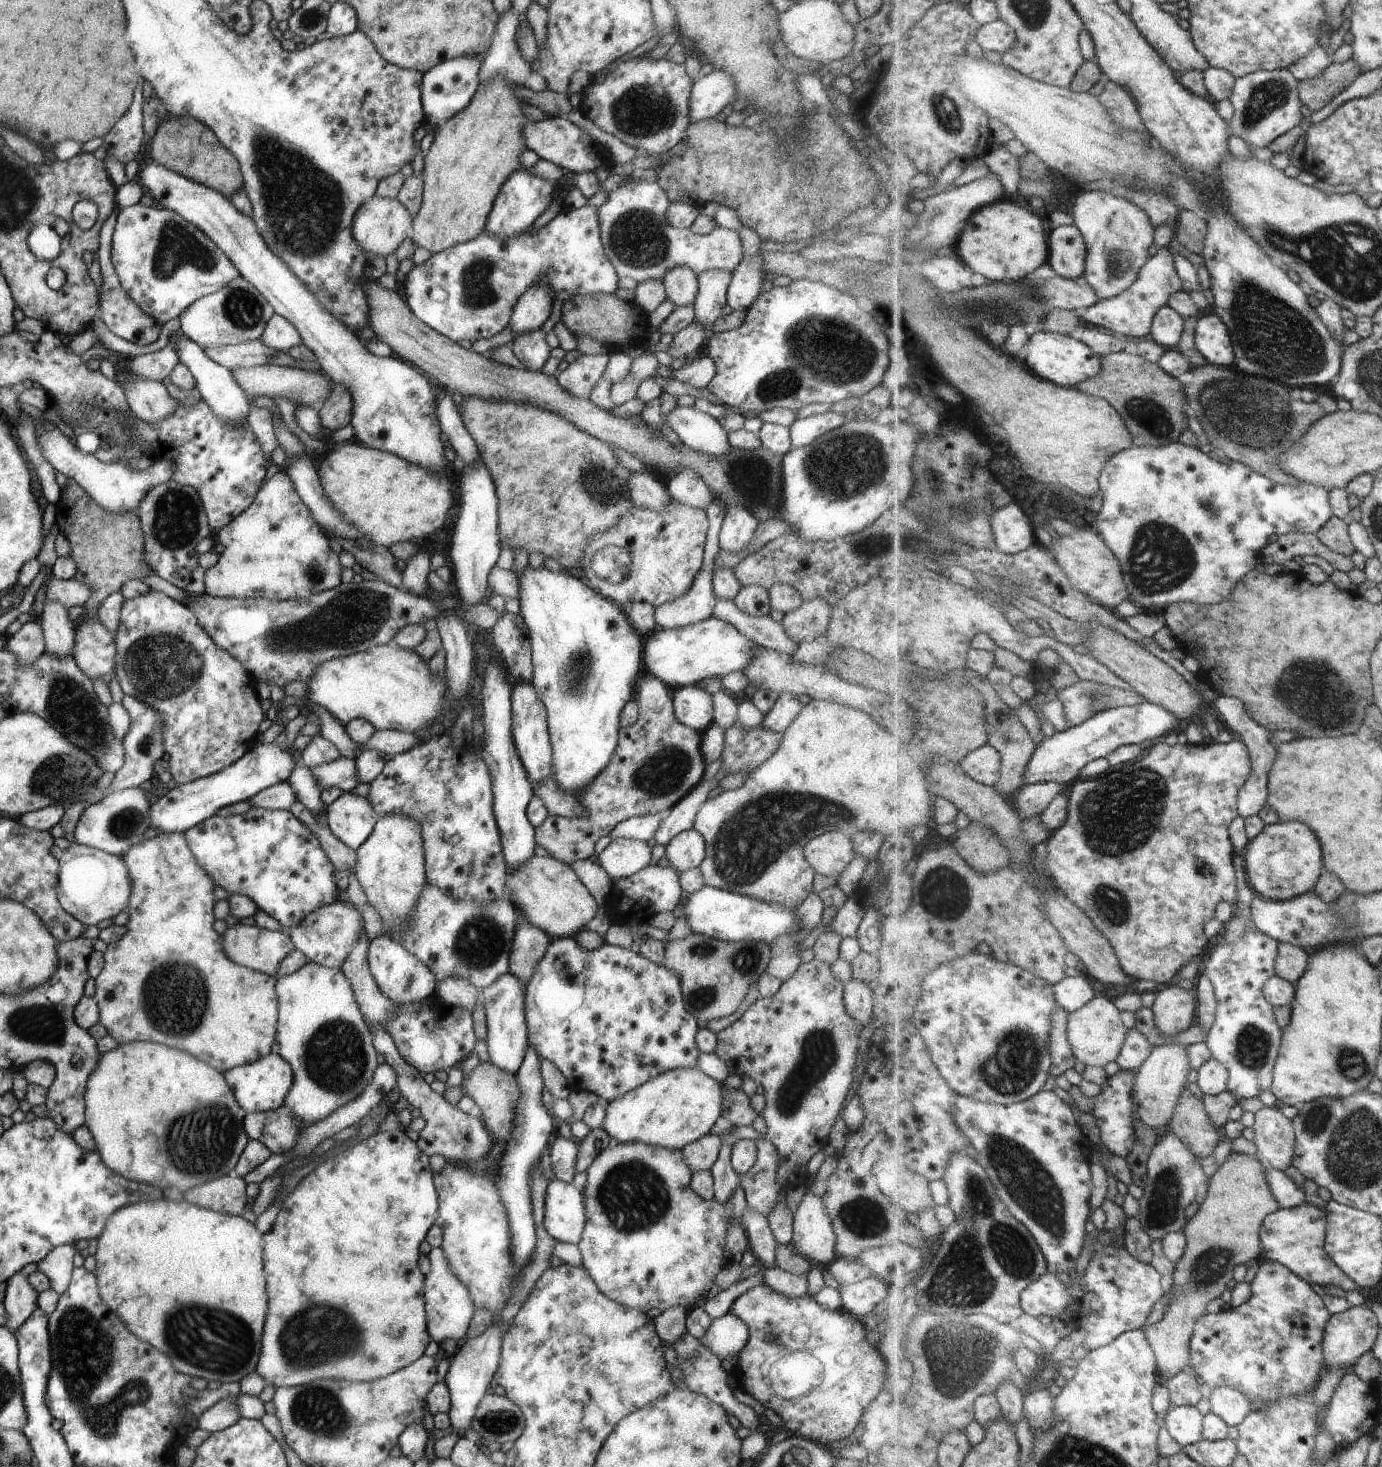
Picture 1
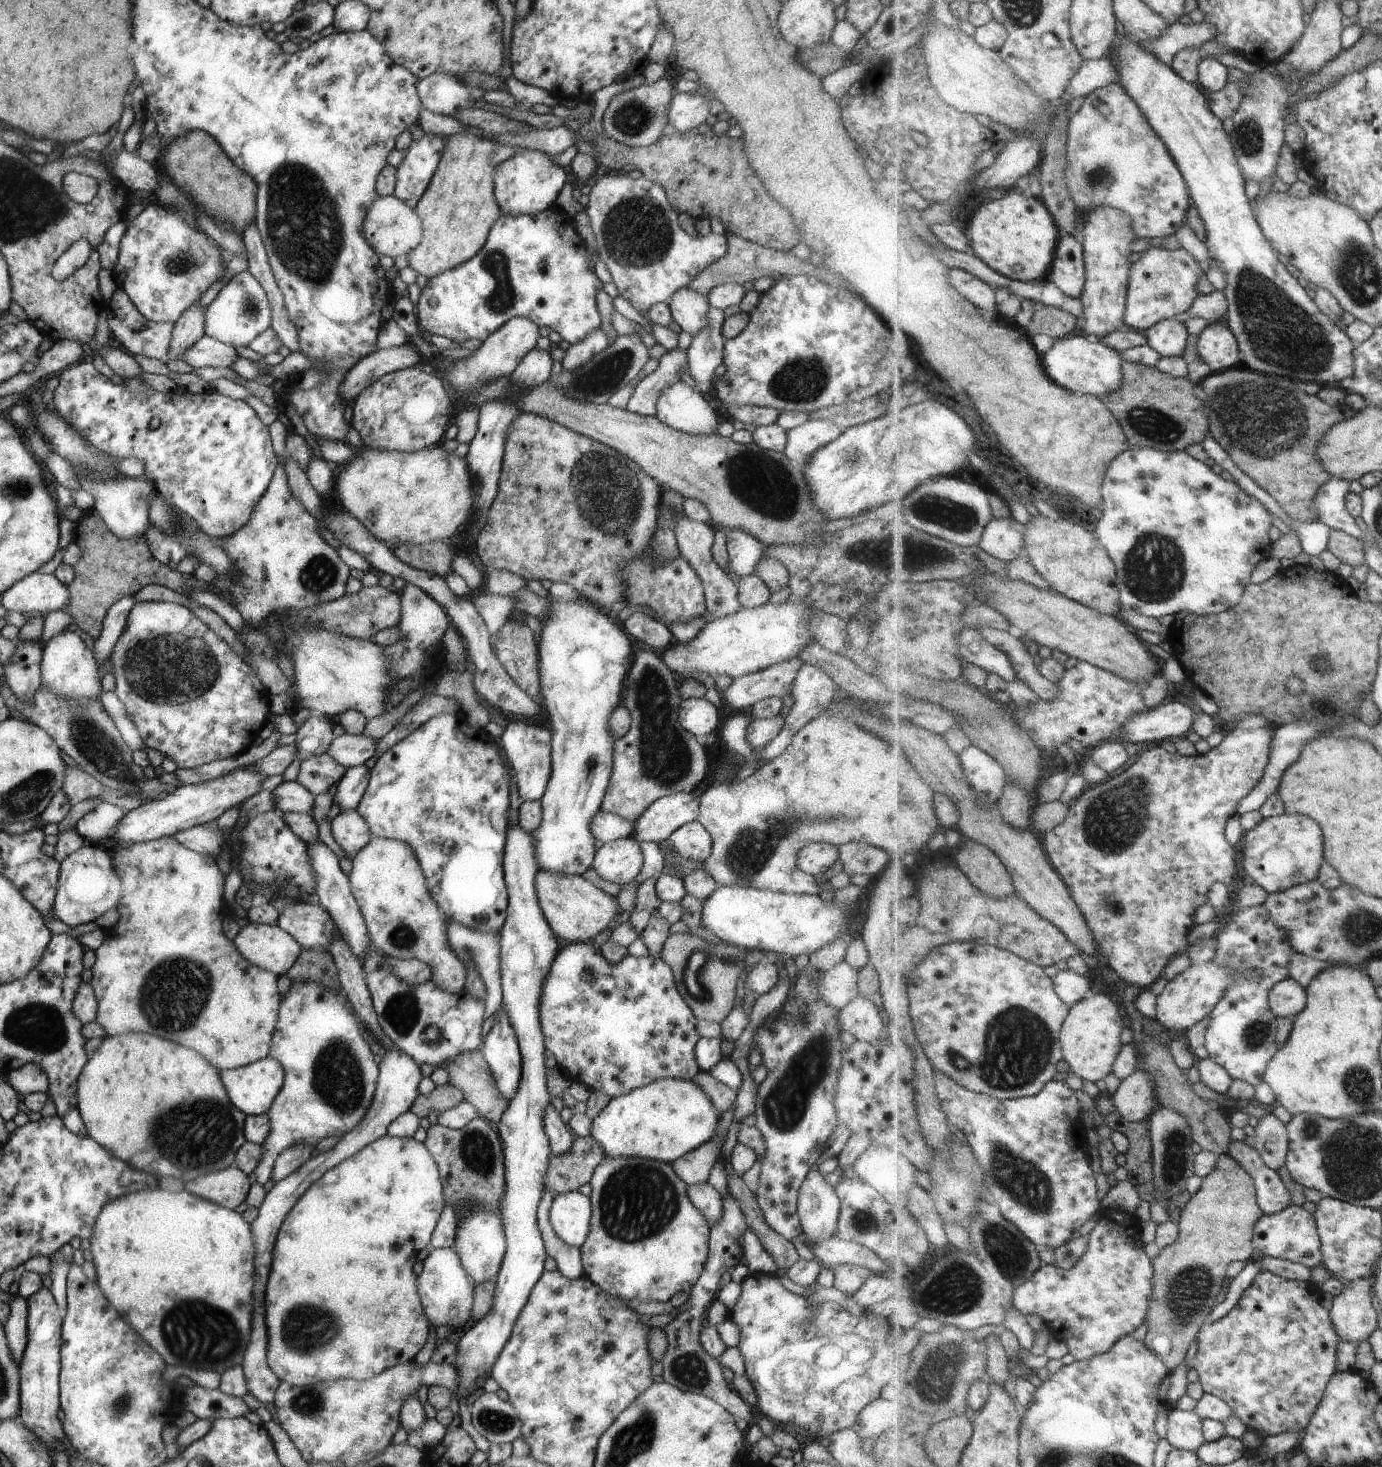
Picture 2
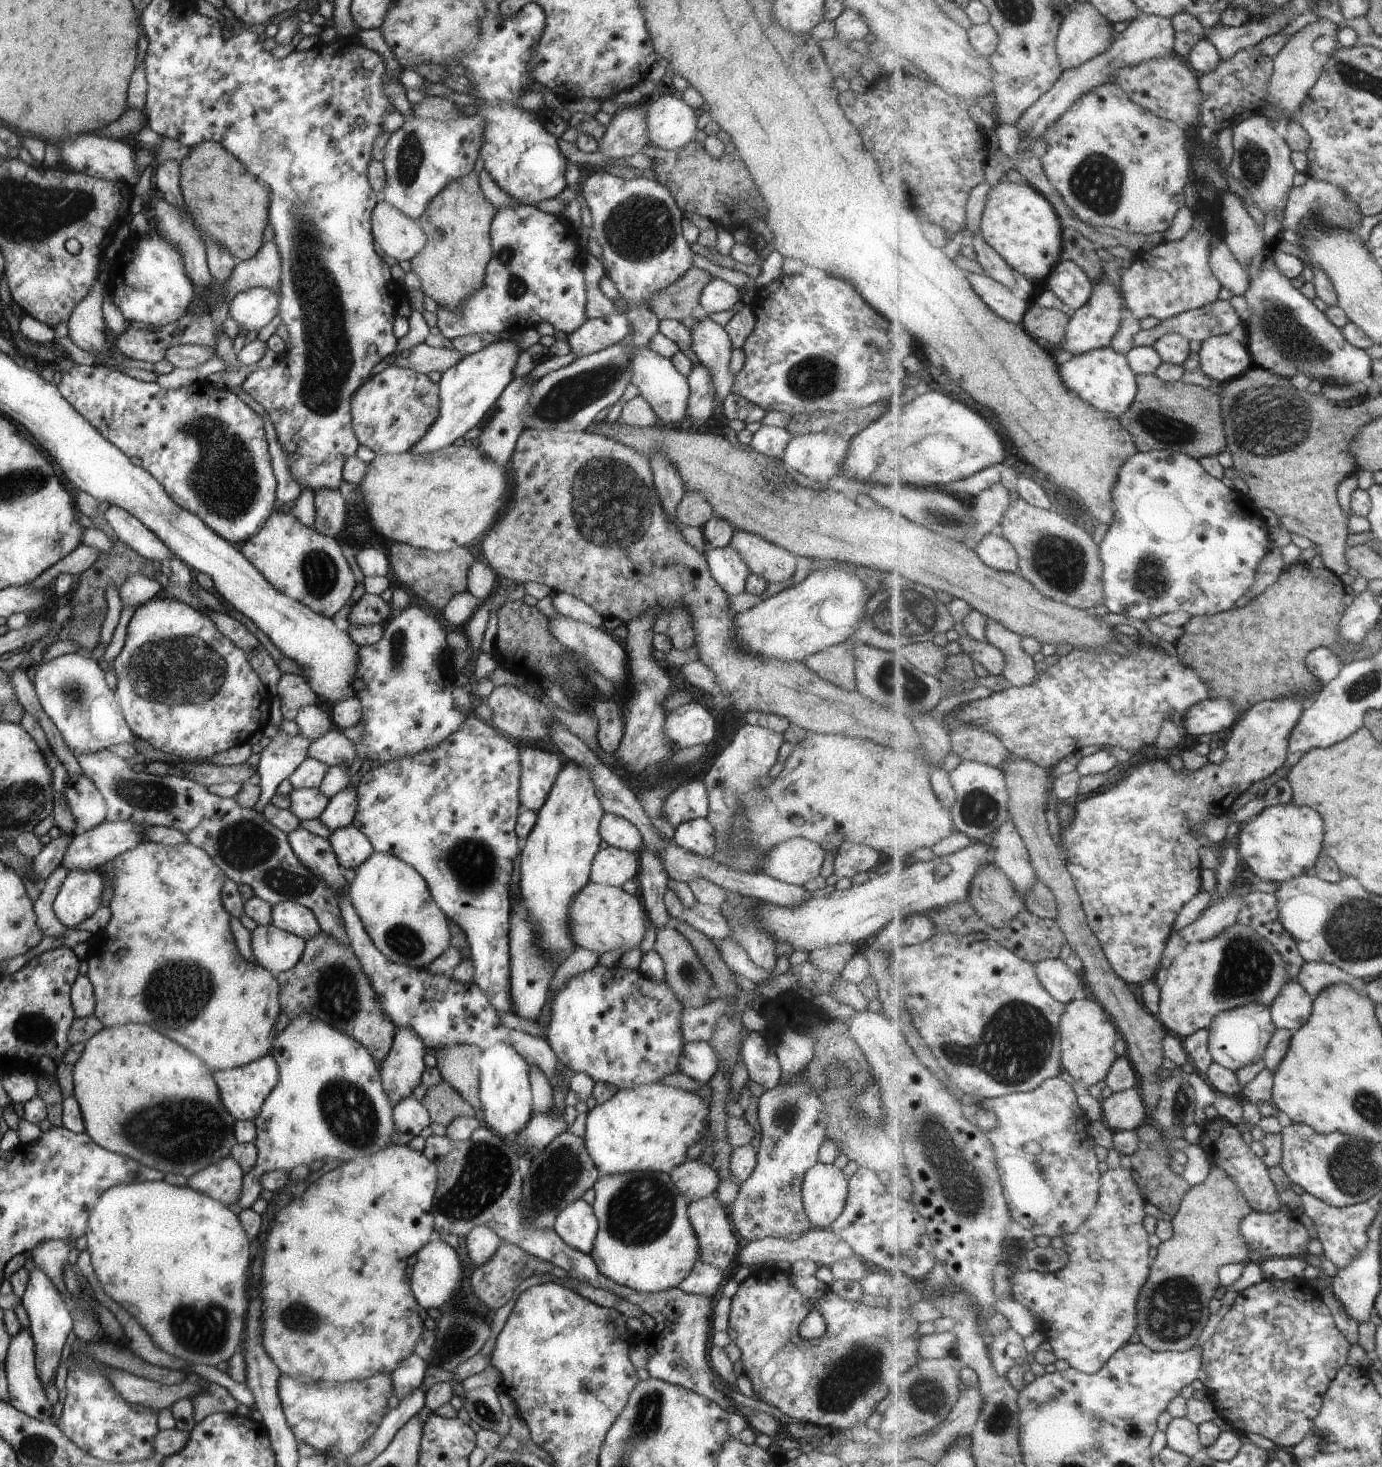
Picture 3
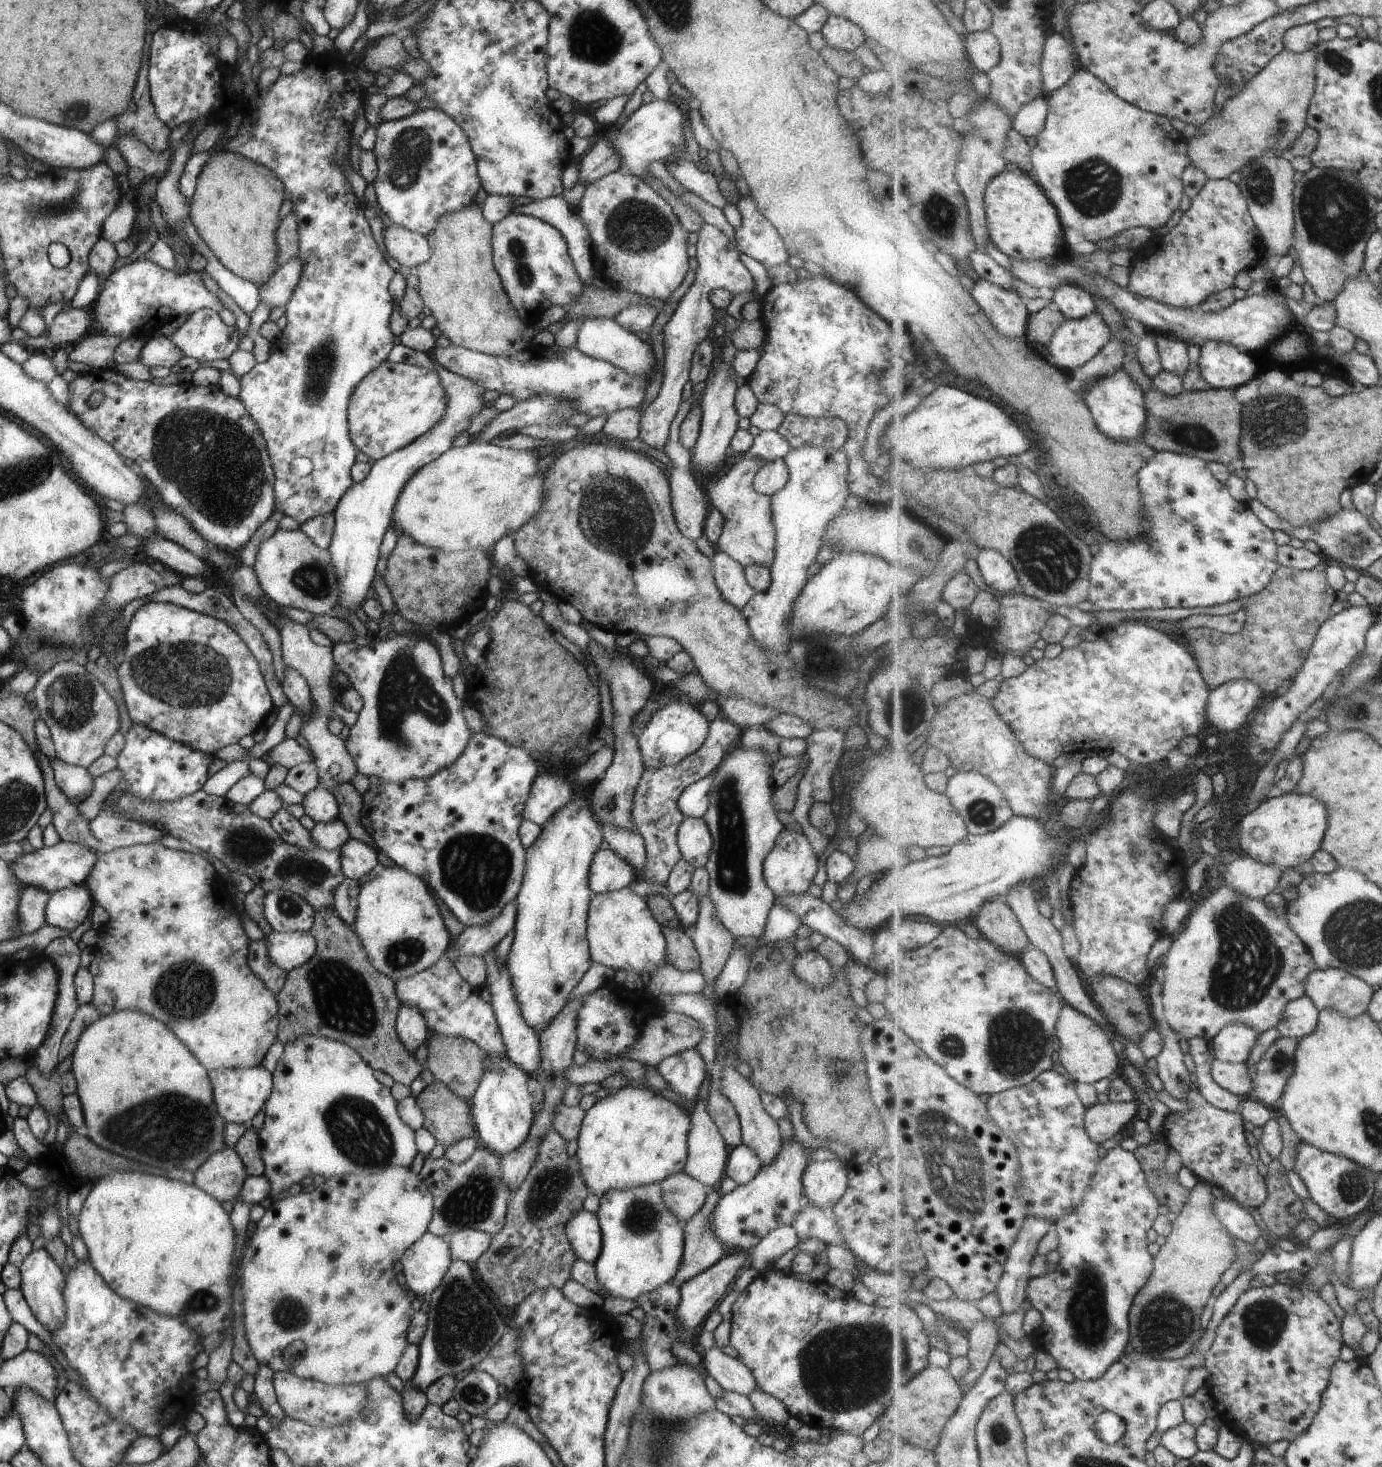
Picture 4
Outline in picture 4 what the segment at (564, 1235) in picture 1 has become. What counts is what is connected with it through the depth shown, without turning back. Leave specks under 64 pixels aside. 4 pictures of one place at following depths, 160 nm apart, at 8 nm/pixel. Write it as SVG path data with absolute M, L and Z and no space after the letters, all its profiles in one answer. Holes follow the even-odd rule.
M579 1210L564 1224L564 1231L577 1259L593 1264L600 1251L600 1226L595 1213Z

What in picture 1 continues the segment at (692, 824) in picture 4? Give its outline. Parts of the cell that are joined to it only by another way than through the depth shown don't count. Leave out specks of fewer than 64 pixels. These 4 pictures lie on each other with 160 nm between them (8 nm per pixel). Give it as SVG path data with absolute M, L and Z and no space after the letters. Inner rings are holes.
M682 830L667 842L664 858L679 873L699 867L705 858L705 840L697 830Z

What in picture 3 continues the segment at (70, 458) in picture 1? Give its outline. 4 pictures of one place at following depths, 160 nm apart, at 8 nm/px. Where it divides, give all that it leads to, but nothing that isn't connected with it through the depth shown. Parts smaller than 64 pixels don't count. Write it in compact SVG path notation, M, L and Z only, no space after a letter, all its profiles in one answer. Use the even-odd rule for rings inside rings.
M109 505L102 512L102 515L118 536L118 540L142 557L158 560L165 564L173 557L172 552L164 542L161 542L148 528L141 524L140 520L137 520L120 506Z

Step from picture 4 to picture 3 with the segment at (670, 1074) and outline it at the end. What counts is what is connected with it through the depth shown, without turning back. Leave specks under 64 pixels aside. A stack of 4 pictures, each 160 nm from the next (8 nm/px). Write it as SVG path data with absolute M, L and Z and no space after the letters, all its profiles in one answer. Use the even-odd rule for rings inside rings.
M707 1041L685 1043L677 1066L679 1073L702 1083L706 1083L718 1069L715 1051Z

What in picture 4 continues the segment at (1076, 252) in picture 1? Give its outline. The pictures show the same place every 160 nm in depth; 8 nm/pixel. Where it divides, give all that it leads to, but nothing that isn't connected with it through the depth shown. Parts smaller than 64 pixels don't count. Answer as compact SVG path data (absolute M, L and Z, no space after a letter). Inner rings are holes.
M1075 283L1062 284L1054 290L1051 298L1054 307L1058 308L1068 319L1082 319L1097 312L1094 296Z

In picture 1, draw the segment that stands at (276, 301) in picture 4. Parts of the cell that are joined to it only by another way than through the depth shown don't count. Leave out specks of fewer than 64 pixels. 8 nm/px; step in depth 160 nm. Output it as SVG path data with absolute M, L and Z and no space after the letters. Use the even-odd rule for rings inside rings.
M237 276L223 288L195 299L177 318L180 320L179 331L204 349L235 345L259 337L273 313L272 306L261 293L243 277Z

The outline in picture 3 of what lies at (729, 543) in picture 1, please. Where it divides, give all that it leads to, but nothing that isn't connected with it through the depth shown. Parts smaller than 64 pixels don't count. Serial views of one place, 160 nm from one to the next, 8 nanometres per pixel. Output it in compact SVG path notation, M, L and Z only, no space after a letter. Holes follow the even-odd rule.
M728 544L723 548L707 548L704 554L709 574L727 596L744 591L750 570L740 554Z

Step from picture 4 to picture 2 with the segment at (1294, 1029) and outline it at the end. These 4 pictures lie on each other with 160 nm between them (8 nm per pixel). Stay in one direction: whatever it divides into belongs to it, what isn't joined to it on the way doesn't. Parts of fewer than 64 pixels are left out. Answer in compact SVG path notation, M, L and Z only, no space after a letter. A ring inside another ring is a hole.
M1293 978L1275 984L1269 994L1270 1006L1276 1018L1294 1021L1307 1008L1307 990Z

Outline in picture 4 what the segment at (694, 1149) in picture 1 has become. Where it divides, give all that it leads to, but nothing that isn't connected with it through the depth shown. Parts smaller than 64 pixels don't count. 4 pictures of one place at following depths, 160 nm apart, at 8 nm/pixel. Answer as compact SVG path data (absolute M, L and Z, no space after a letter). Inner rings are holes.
M685 1171L670 1174L660 1180L663 1202L681 1221L685 1222L703 1204L705 1197L713 1190L701 1184Z

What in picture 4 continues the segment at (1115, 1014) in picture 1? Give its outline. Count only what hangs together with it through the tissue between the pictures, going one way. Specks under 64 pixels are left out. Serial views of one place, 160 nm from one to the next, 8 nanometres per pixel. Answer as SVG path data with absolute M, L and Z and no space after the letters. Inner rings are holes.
M1064 1005L1062 1016L1056 1026L1059 1050L1056 1059L1067 1070L1076 1083L1093 1083L1115 1076L1122 1055L1113 1050L1108 1032L1089 1015L1083 1014L1077 1007Z

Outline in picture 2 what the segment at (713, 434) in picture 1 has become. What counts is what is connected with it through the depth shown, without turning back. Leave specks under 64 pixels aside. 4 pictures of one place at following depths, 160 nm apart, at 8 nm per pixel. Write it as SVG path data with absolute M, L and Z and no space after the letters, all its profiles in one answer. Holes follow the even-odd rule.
M675 380L659 392L654 416L669 428L686 434L714 434L717 418L709 405L690 386Z

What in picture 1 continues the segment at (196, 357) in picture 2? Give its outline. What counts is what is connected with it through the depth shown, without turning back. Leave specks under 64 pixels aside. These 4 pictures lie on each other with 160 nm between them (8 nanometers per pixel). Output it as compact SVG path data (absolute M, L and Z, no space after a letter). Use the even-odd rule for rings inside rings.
M260 336L235 345L211 346L203 349L204 355L227 370L233 367L269 365L275 349L266 347Z

